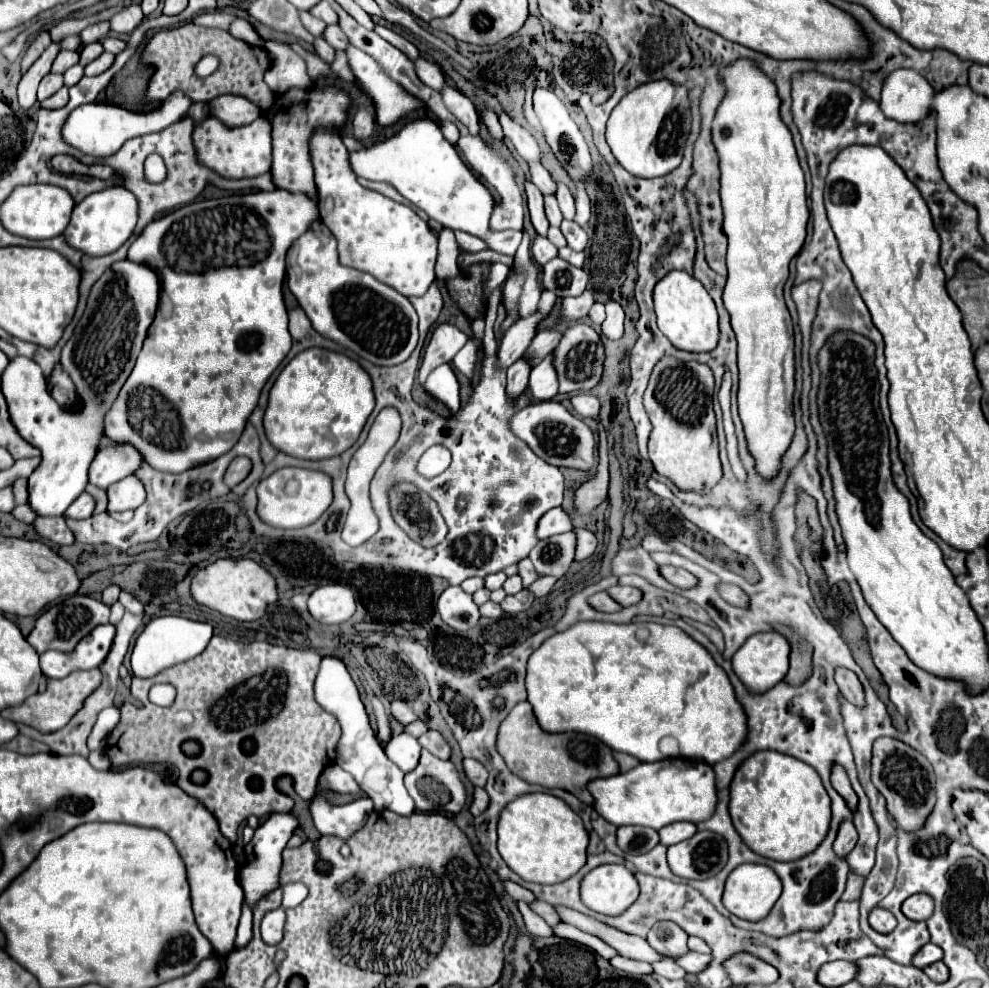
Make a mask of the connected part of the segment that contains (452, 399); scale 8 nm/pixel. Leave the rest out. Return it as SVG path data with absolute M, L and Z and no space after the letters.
M441 364L433 374L429 374L425 382L425 390L447 404L447 408L453 412L459 406L459 382L453 374L453 368L449 364Z

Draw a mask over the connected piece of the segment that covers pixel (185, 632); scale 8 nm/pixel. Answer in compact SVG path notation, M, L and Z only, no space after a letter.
M183 616L153 618L135 642L135 648L133 648L133 654L131 654L133 676L153 678L165 668L171 668L179 662L195 658L197 654L201 654L207 648L211 636L213 636L213 626L207 624L207 622L195 622L195 620L189 620L189 618L183 618Z

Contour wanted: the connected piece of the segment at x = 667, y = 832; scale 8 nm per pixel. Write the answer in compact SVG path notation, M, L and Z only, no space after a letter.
M673 822L665 828L661 828L659 836L661 836L661 844L671 846L671 844L677 844L677 842L691 838L695 832L697 832L697 826L691 822Z

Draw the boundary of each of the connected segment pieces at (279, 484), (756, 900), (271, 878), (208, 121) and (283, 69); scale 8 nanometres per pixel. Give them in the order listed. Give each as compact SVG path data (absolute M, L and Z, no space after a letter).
M279 468L257 486L257 514L263 522L275 528L303 528L313 524L333 502L331 476L307 468Z
M763 864L737 866L725 884L725 908L743 920L761 920L781 896L779 876Z
M271 814L263 824L259 824L253 840L244 847L247 861L239 870L239 881L242 881L240 885L244 891L245 901L251 908L279 886L281 852L287 846L289 838L293 836L295 828L297 828L297 820L291 814Z
M207 116L205 120L195 124L191 138L199 164L207 166L227 180L257 178L271 170L271 126L269 122L265 122L265 118L255 120L247 126L227 128L215 116Z
M267 40L263 44L269 56L269 70L265 72L265 82L271 90L289 90L289 88L309 88L313 80L307 74L303 58L291 50L289 44Z

